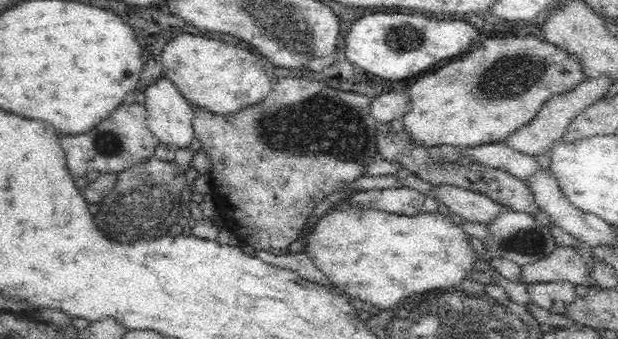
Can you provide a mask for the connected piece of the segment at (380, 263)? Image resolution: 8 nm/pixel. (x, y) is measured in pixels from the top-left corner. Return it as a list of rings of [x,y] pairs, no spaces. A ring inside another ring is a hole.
[[[334,206],[318,220],[310,235],[306,236],[306,246],[302,251],[305,251],[337,289],[351,298],[370,302],[381,310],[388,310],[413,294],[458,286],[466,279],[471,280],[474,271],[480,271],[478,256],[472,249],[470,236],[460,225],[452,222],[448,215],[438,212],[403,216],[367,208]]]

